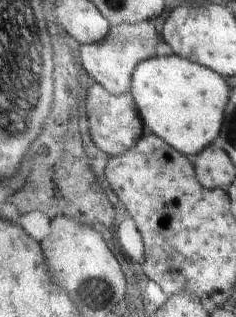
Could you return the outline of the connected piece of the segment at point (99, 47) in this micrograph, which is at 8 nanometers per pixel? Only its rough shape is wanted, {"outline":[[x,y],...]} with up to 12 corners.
{"outline":[[151,21],[111,26],[80,45],[83,69],[114,96],[154,58]]}

